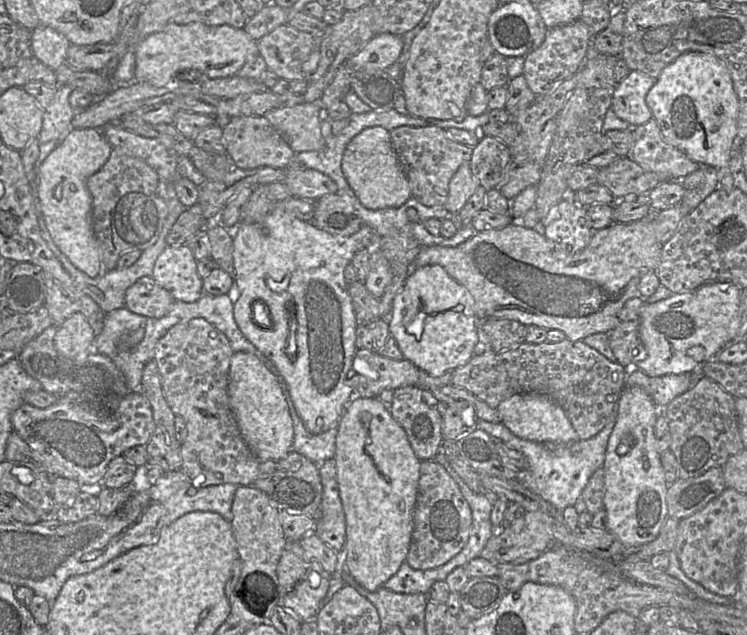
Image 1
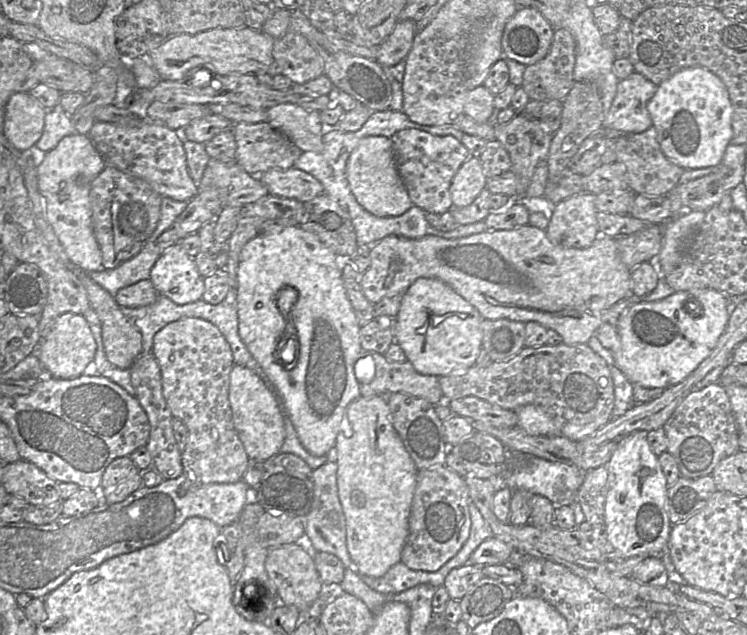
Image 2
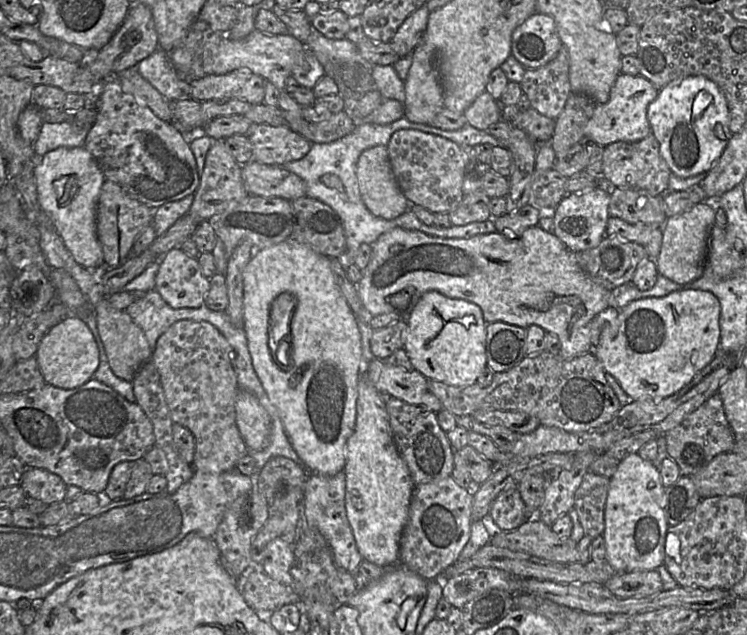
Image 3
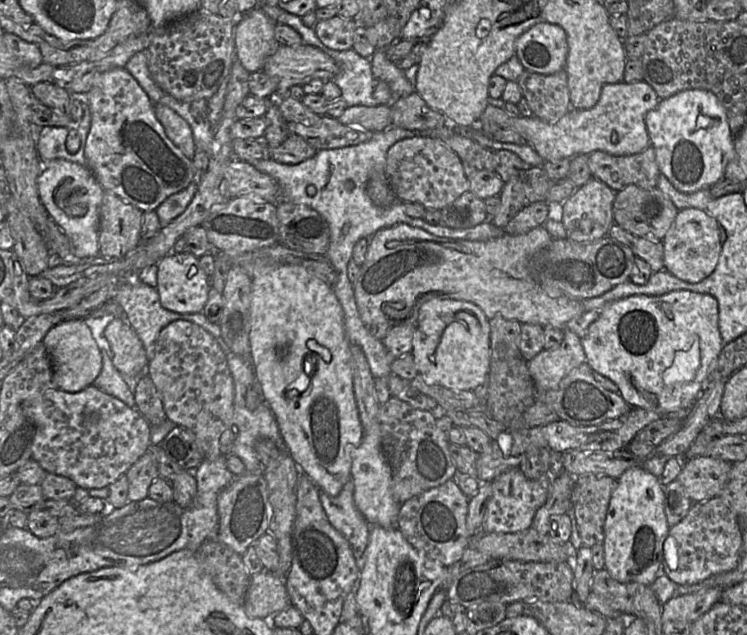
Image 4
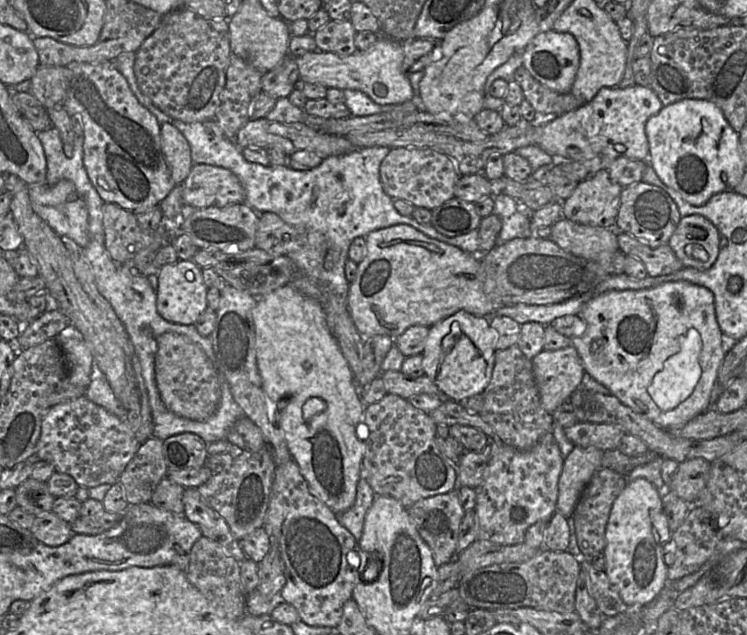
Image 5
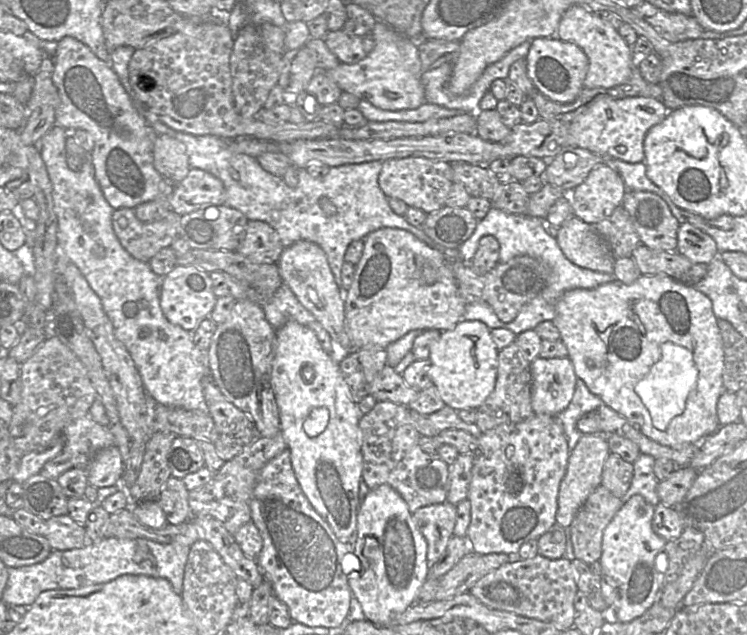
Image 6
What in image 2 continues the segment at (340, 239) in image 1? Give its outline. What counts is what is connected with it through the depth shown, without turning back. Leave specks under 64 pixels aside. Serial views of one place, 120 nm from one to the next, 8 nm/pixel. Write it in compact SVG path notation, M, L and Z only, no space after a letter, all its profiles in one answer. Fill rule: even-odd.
M273 225L264 227L264 229L257 236L249 240L243 246L239 254L239 264L237 268L235 306L238 316L239 337L246 345L252 357L257 361L262 370L268 376L272 384L272 388L274 389L274 393L279 398L279 401L283 403L289 414L289 418L301 444L310 454L314 456L324 456L328 453L334 452L337 434L339 432L345 411L351 402L361 396L360 381L357 379L354 371L355 363L363 355L363 349L361 347L359 336L361 326L344 287L341 264L342 260L331 249L325 246L314 233L306 231L299 226L284 227ZM284 341L289 341L294 346L294 364L286 362L284 364L280 360L280 352L282 351Z

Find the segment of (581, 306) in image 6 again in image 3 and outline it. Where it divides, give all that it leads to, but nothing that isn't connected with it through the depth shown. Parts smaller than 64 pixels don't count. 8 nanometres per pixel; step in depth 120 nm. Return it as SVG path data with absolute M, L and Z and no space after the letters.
M684 287L673 291L664 297L648 297L629 303L626 307L619 310L617 318L604 326L600 334L600 340L593 349L593 354L602 364L606 373L611 374L620 384L631 401L638 400L658 400L672 396L687 386L704 367L706 367L719 351L720 341L720 313L721 306L717 297L708 291L694 290Z

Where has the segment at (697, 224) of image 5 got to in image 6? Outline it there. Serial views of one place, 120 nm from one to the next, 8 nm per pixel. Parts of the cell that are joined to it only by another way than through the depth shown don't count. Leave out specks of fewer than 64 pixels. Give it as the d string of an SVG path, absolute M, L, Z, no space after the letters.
M690 223L678 228L676 252L695 264L708 265L719 256L714 239Z

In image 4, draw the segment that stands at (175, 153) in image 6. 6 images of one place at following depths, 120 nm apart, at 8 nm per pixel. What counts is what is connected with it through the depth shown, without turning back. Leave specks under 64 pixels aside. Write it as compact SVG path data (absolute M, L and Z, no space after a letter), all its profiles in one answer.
M154 104L154 111L157 119L164 127L167 137L187 158L192 160L196 148L190 125L166 105Z

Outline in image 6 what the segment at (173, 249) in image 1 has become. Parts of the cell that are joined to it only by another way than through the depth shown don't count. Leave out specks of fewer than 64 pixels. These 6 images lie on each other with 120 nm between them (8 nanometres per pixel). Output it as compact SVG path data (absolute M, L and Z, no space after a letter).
M176 265L161 278L161 310L171 324L180 326L185 331L196 331L198 324L209 318L215 303L210 274L202 269L190 265Z

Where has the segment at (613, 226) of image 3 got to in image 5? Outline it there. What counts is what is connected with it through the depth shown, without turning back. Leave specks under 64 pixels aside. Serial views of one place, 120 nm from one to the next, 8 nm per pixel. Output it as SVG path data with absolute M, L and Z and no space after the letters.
M617 231L619 249L625 255L638 258L646 267L648 276L659 277L673 274L684 268L668 245L651 248L628 233Z

